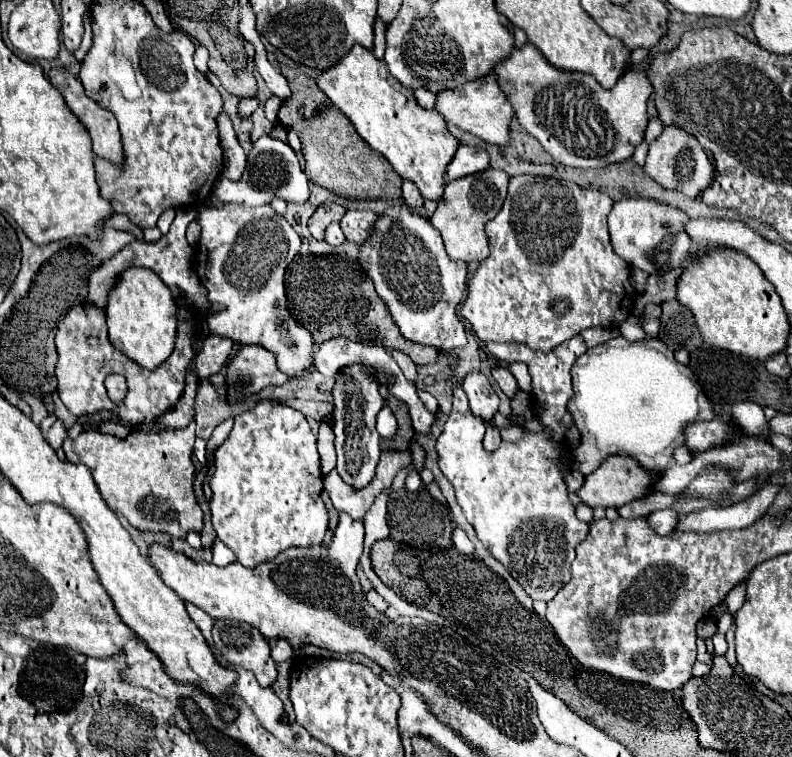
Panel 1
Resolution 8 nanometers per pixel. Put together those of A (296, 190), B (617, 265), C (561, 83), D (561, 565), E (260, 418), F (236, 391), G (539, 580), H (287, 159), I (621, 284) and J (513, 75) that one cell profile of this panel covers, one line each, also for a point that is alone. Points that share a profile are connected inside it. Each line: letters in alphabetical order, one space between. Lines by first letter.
A H
B I
C J
D G
E
F

